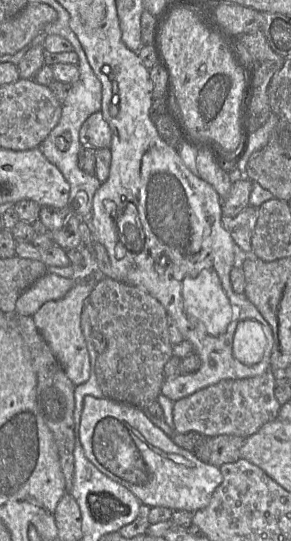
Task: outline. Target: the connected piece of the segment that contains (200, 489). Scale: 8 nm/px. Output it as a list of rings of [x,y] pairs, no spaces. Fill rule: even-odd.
[[[84,397],[79,427],[86,458],[103,474],[132,492],[143,505],[195,513],[210,503],[223,476],[220,469],[203,463],[178,447],[156,427],[142,409],[107,398]]]

